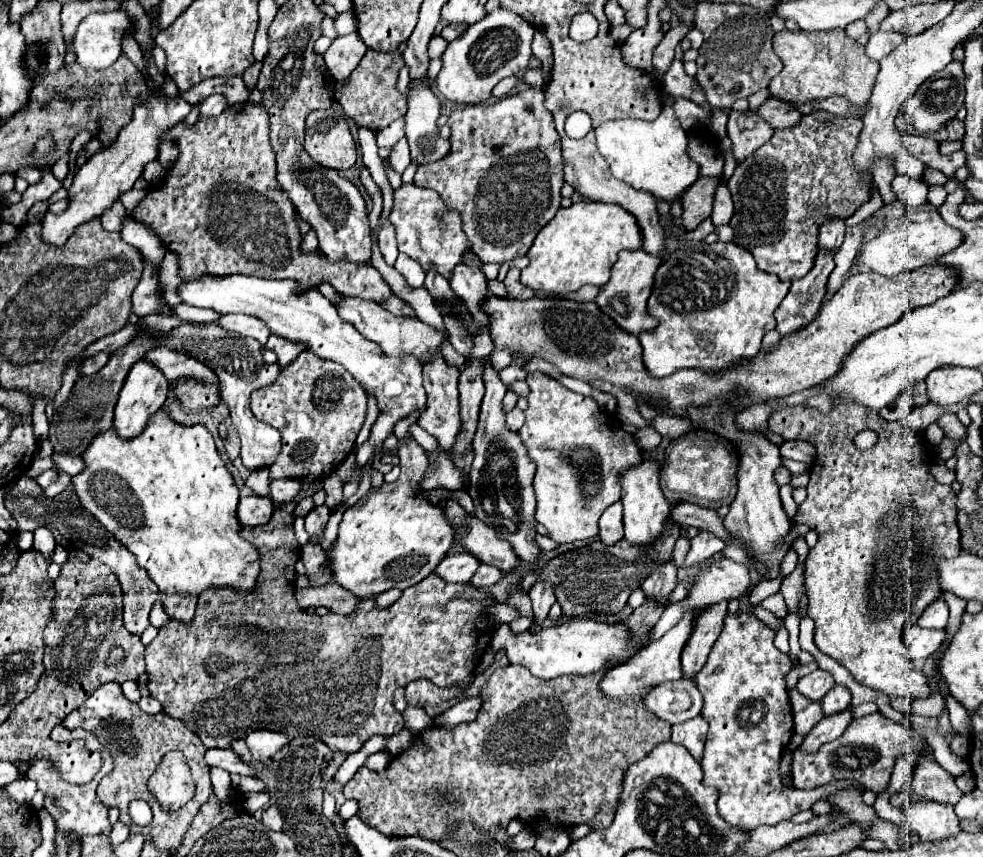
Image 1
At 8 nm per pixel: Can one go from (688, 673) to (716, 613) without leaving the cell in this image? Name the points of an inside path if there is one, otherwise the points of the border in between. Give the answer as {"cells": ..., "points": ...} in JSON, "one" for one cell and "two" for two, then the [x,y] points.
{"cells":"one","points":[[698,636]]}

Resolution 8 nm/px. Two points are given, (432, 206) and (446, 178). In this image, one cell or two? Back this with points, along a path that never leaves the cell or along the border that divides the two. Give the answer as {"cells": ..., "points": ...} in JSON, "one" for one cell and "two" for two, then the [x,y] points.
{"cells":"two","points":[[414,184],[436,191],[448,208],[459,211],[463,220],[463,231],[471,242],[472,252]]}

